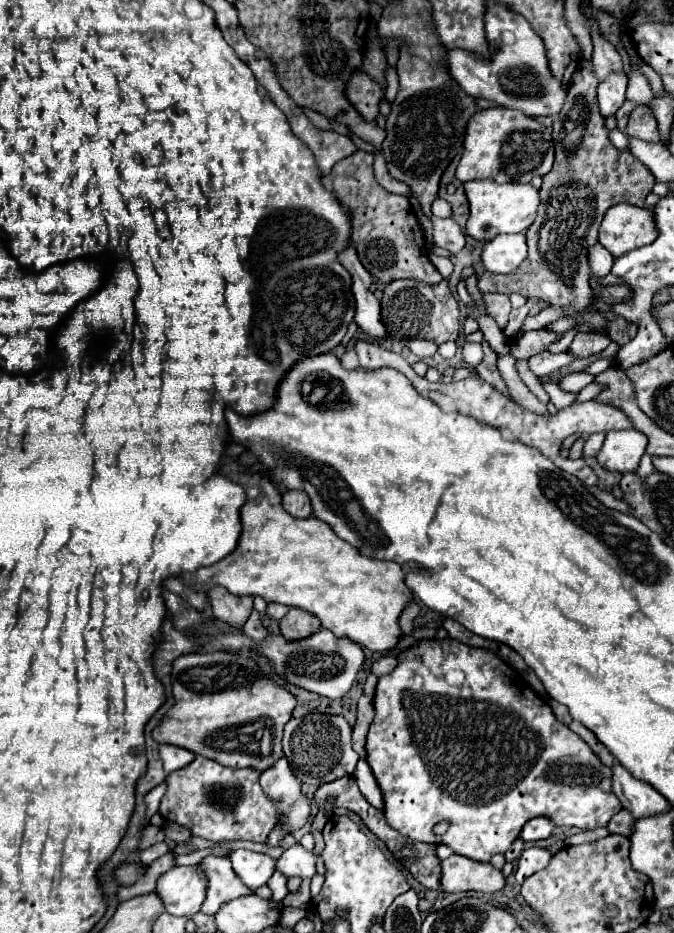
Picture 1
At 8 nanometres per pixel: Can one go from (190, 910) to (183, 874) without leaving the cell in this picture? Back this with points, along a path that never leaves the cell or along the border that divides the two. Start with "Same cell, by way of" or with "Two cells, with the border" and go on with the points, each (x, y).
Same cell, by way of (177, 893)

